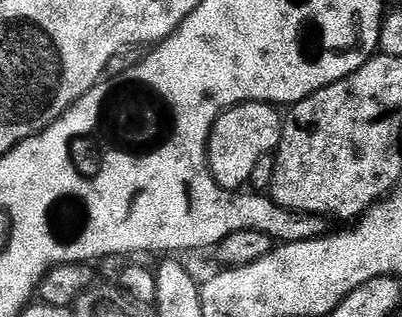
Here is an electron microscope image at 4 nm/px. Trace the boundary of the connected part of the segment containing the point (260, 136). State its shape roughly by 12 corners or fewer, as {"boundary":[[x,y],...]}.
{"boundary":[[269,102],[225,110],[206,141],[220,188],[245,187],[282,139]]}

